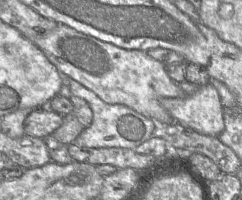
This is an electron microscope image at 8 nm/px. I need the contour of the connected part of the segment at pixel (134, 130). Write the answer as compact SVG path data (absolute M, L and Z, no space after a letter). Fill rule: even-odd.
M61 73L63 83L68 84L73 95L84 99L92 109L92 123L76 138L75 144L91 148L126 148L134 150L137 146L149 140L156 122L123 104L108 104L79 82Z

